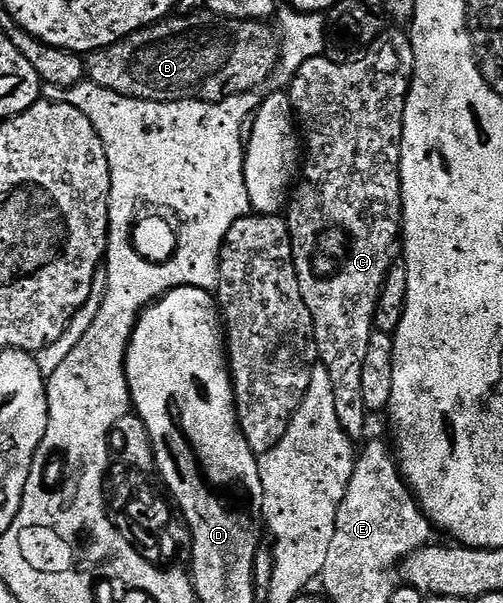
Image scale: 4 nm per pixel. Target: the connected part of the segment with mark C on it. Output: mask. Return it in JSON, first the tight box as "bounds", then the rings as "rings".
{"bounds":[288,28,414,440],"rings":[[[387,28],[382,31],[382,35],[371,44],[371,46],[365,47],[351,62],[333,62],[330,56],[323,56],[321,58],[313,58],[308,60],[308,64],[300,64],[300,68],[296,72],[296,76],[290,81],[288,87],[288,93],[290,95],[290,102],[294,105],[296,111],[296,122],[300,127],[301,133],[304,135],[304,154],[310,159],[305,159],[304,165],[301,167],[301,177],[306,177],[306,182],[299,181],[297,185],[293,187],[292,193],[288,198],[288,221],[290,224],[290,240],[294,244],[294,267],[298,273],[298,279],[300,280],[300,296],[304,296],[304,304],[308,304],[308,312],[312,312],[312,320],[314,321],[314,339],[318,345],[318,362],[326,367],[328,376],[332,376],[332,392],[336,396],[336,416],[340,420],[340,424],[345,428],[346,435],[352,440],[359,440],[358,438],[365,439],[366,434],[366,417],[368,417],[368,411],[364,404],[364,356],[368,356],[368,340],[374,334],[374,313],[378,307],[378,301],[380,300],[380,292],[382,286],[386,282],[388,272],[394,265],[399,261],[402,252],[402,177],[400,176],[400,156],[402,155],[402,125],[404,124],[404,108],[406,107],[406,97],[410,91],[410,82],[414,78],[414,49],[410,43],[410,35],[405,29],[402,28]]]}

